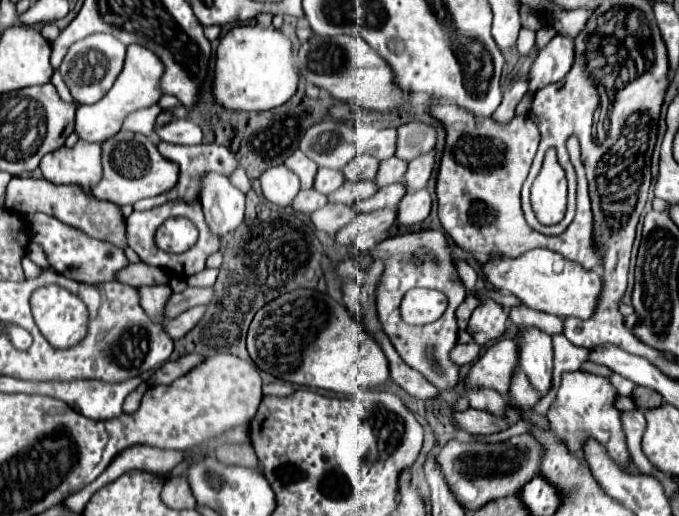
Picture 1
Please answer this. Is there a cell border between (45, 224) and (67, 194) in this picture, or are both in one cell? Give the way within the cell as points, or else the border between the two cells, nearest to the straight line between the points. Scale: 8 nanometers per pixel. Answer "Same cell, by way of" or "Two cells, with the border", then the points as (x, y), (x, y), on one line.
Two cells, with the border (19, 213), (35, 214), (41, 212), (51, 215), (51, 217), (59, 219), (59, 221), (66, 223), (68, 226), (83, 231), (85, 235), (101, 241)

